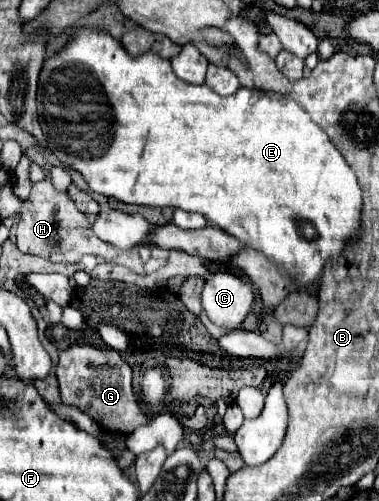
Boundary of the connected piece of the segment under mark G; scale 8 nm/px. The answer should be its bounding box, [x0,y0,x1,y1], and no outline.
[57,345,149,435]

